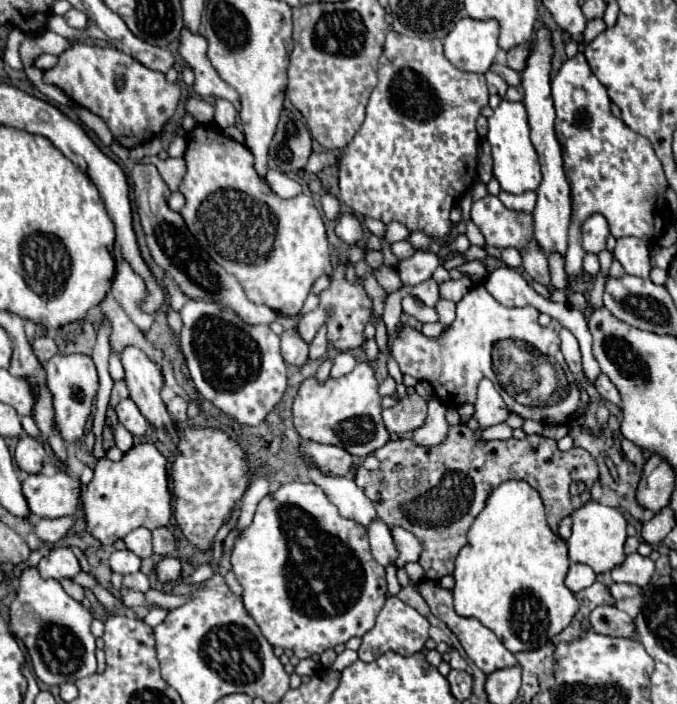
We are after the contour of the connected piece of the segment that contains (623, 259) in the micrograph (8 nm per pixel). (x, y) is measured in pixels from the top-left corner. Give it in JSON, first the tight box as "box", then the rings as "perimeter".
{"box":[613,237,651,277],"perimeter":[[[621,237],[621,239],[617,239],[613,255],[623,265],[625,273],[629,273],[629,275],[647,277],[649,271],[651,271],[647,243],[637,239],[637,237]]]}

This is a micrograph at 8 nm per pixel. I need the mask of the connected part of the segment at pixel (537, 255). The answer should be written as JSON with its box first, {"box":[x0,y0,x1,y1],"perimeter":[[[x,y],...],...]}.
{"box":[519,239,549,287],"perimeter":[[[535,239],[527,241],[525,247],[519,249],[521,257],[523,257],[523,269],[537,281],[543,283],[547,287],[549,285],[549,269],[547,269],[547,255],[543,253],[543,249],[539,247],[539,243]]]}

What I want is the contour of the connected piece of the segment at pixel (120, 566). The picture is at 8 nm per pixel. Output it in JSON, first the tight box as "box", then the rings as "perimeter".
{"box":[109,549,141,575],"perimeter":[[[129,549],[123,551],[113,551],[109,557],[109,567],[121,575],[129,575],[129,573],[137,573],[141,567],[141,559],[131,553]]]}

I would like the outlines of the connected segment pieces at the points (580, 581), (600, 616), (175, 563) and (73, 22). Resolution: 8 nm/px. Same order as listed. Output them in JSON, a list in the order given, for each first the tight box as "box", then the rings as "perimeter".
[{"box":[565,563,597,593],"perimeter":[[[571,563],[569,573],[567,573],[567,577],[565,577],[565,585],[567,585],[573,593],[577,593],[577,591],[589,587],[589,585],[595,581],[595,577],[597,577],[597,575],[593,573],[593,569],[591,569],[589,565]]]},{"box":[589,605,635,637],"perimeter":[[[613,605],[595,607],[589,613],[589,625],[595,633],[603,633],[609,637],[631,637],[631,635],[635,635],[633,619]]]},{"box":[155,555,181,583],"perimeter":[[[165,555],[155,565],[155,573],[157,573],[157,579],[161,583],[173,583],[173,581],[177,581],[181,577],[181,561],[177,557]]]},{"box":[63,9,87,29],"perimeter":[[[69,9],[63,17],[69,23],[69,27],[73,27],[73,29],[85,29],[85,25],[87,25],[87,15],[77,9]]]}]

